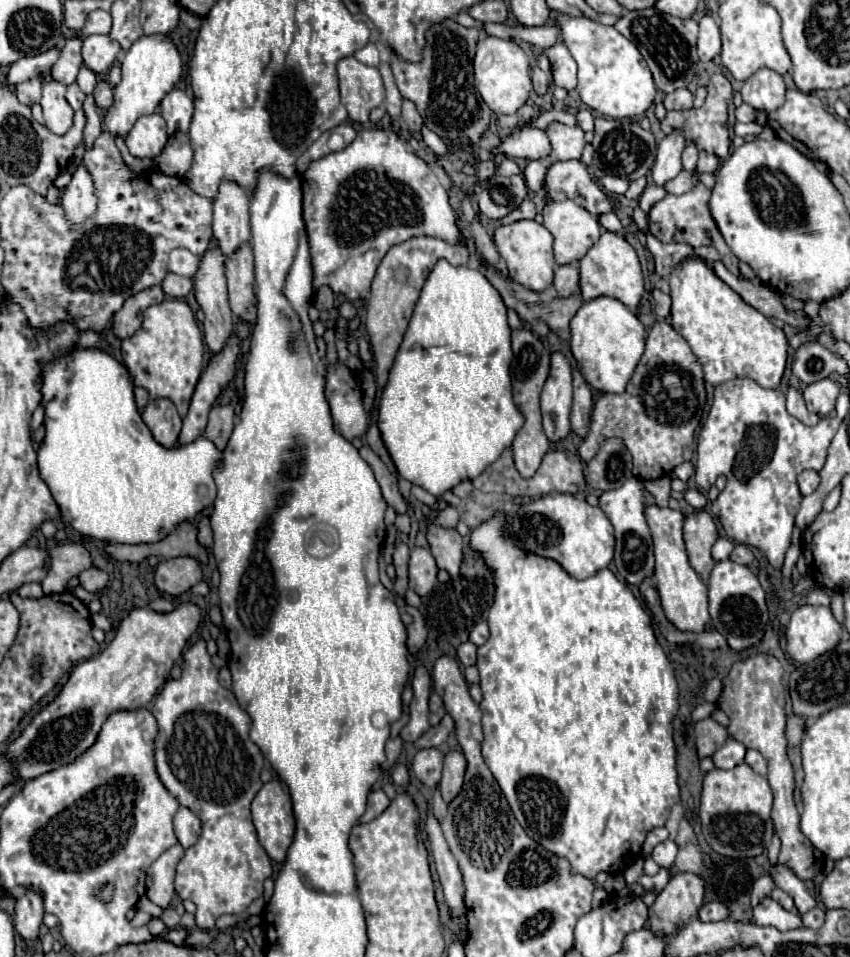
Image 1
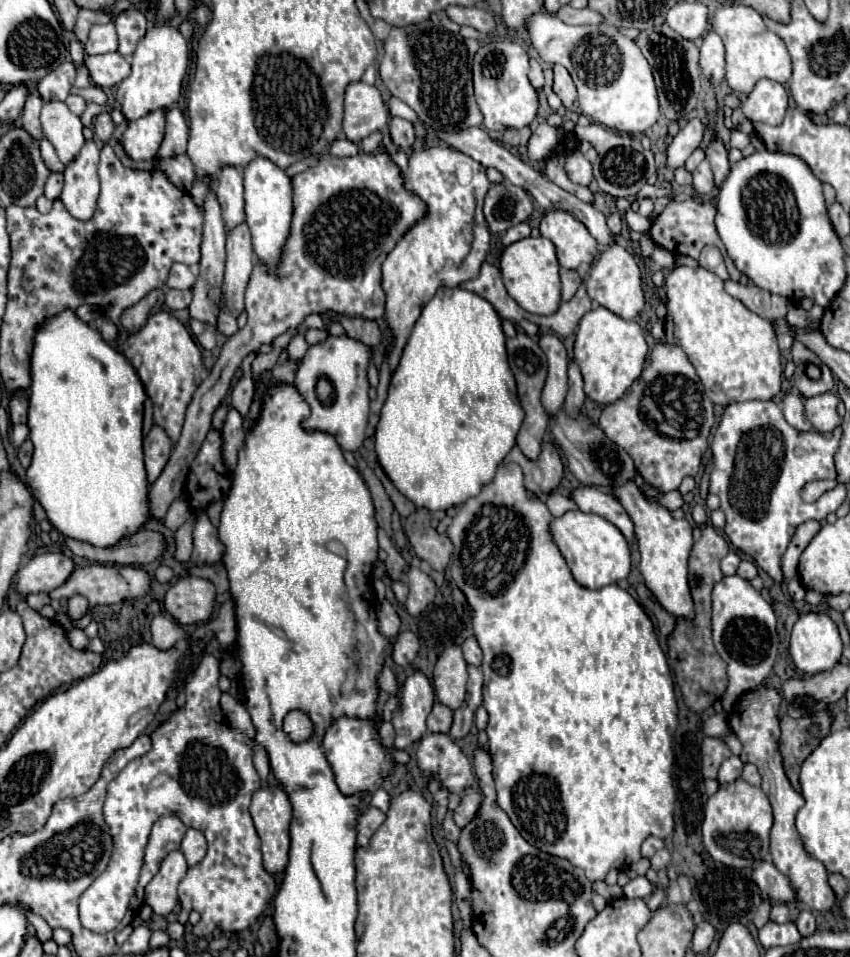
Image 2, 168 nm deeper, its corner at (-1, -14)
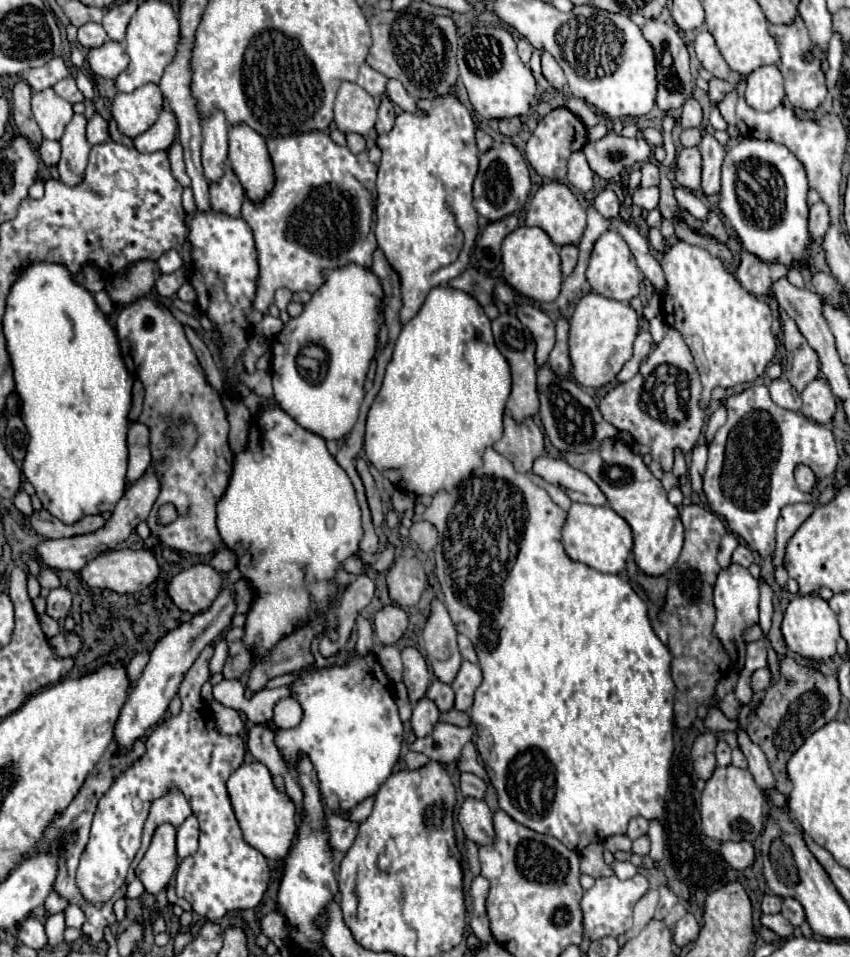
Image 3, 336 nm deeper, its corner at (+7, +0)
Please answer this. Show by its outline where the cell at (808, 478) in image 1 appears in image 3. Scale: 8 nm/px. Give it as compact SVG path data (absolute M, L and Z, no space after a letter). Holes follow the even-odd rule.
M803 464L795 468L795 482L797 482L799 490L803 490L803 492L811 492L817 486L817 478L815 478L813 470Z

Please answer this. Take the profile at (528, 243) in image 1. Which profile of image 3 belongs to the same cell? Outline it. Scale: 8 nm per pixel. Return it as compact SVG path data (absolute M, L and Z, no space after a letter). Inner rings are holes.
M529 226L515 228L515 232L511 232L503 240L501 252L503 252L503 278L509 286L513 286L517 292L537 302L553 302L559 296L563 282L559 248L541 228L529 228Z

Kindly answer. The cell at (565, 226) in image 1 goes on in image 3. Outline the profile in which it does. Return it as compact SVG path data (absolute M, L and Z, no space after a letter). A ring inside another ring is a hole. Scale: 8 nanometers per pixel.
M549 182L543 184L535 196L529 202L527 208L527 216L525 216L525 224L527 226L539 226L557 246L565 246L565 244L577 244L583 236L585 230L585 208L579 204L577 196L569 190L569 186L565 186L563 182Z

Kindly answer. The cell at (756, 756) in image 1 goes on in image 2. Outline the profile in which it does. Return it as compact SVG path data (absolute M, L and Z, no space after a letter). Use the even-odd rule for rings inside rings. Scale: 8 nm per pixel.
M745 764L741 778L743 778L745 782L753 784L753 786L761 786L761 774L759 774L759 770L757 770L753 764Z

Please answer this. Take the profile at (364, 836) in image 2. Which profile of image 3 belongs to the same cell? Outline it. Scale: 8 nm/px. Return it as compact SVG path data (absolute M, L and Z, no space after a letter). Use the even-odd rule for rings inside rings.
M325 812L325 830L329 834L329 840L327 840L329 848L333 852L345 852L345 850L349 850L349 846L355 840L357 824L349 822L347 816Z

